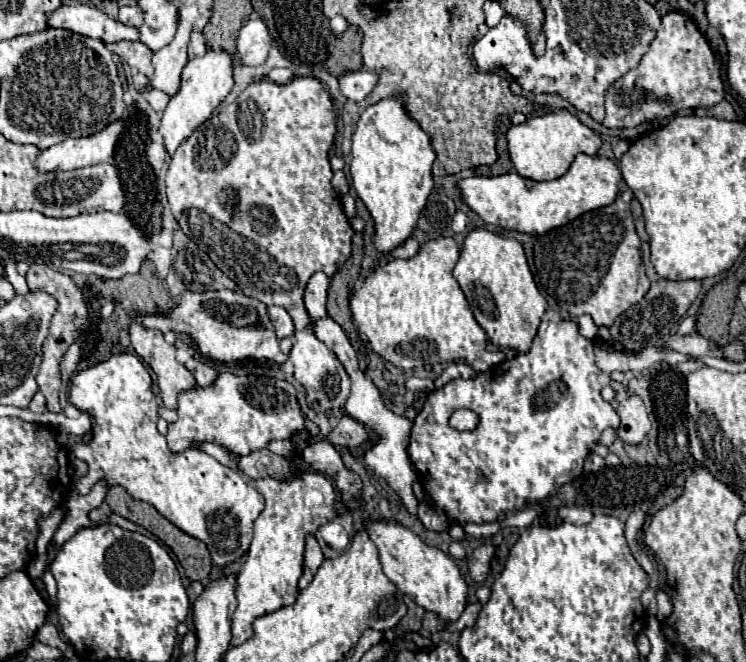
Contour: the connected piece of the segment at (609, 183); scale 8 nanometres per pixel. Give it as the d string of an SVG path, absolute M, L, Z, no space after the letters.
M577 154L571 168L561 178L555 178L555 180L549 180L549 182L529 180L529 178L519 176L513 170L513 172L507 172L503 176L473 176L473 178L461 180L459 188L461 188L461 196L463 196L465 204L475 214L479 214L487 224L501 226L505 230L523 232L523 234L547 234L553 228L559 228L559 226L573 222L575 218L579 218L585 212L609 206L615 200L615 196L619 194L619 182L621 182L621 172L615 166L615 162L601 158L601 156Z

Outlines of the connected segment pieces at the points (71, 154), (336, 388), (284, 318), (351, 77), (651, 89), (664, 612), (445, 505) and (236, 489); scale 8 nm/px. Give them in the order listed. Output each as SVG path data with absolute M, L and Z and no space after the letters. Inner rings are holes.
M115 122L95 136L67 138L65 142L39 152L39 156L35 158L35 168L39 172L65 172L107 162L113 156L113 148L121 130L123 122Z
M297 330L295 342L289 352L289 360L295 366L295 378L307 388L307 404L315 412L329 412L333 408L345 406L345 400L349 396L349 374L345 372L339 358L321 342L315 338L311 330Z
M269 306L267 308L269 312L269 318L275 326L275 332L277 332L277 338L285 338L285 336L293 336L295 328L293 328L293 320L289 318L287 310L285 308L279 308L279 306Z
M357 70L357 72L347 72L343 76L339 76L339 86L343 96L347 96L349 100L363 100L379 82L379 74L369 72L369 70Z
M669 12L661 18L655 40L639 66L613 82L605 94L607 128L635 128L653 118L669 118L681 110L709 108L723 100L725 88L719 74L719 60L687 14Z
M661 590L661 594L657 594L657 620L659 622L663 622L669 614L671 614L671 610L673 610L673 606L671 606L671 600L669 600L669 596Z
M543 320L529 354L517 354L471 380L453 380L447 386L433 390L413 422L407 448L419 482L429 494L427 500L449 518L465 524L495 522L505 510L521 508L525 502L543 500L555 494L559 486L581 474L583 460L591 452L591 446L597 444L599 434L605 428L619 426L619 416L613 406L599 394L609 382L611 378L595 364L593 342L579 334L577 322ZM459 408L471 408L479 414L479 426L473 432L459 432L449 426L449 416Z
M115 354L107 362L101 362L93 368L87 368L73 376L69 388L69 400L79 410L87 412L93 422L93 438L89 444L75 444L71 446L69 454L81 458L89 464L87 476L75 482L79 494L89 494L91 486L99 478L107 478L109 486L119 484L123 486L133 498L145 500L153 504L159 514L163 514L169 522L181 528L185 534L201 540L207 544L213 566L227 568L235 560L239 560L251 544L253 522L261 514L265 502L263 496L245 480L245 476L237 470L221 466L215 458L205 454L203 450L185 450L183 454L173 454L167 448L165 436L157 432L157 400L151 392L151 376L143 362L133 354Z

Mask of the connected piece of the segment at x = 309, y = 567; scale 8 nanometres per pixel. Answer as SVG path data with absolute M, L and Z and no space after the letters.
M313 536L307 538L307 546L305 546L305 568L303 568L303 576L299 580L299 590L307 588L307 584L313 580L313 576L317 574L321 562L323 562L323 554L321 554L321 548L317 544L317 540Z

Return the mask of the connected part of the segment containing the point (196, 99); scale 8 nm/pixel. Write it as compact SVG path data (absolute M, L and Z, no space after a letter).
M207 50L203 56L197 56L187 62L187 66L183 68L183 76L181 76L181 90L169 100L169 106L163 112L163 120L159 128L159 132L165 138L165 146L169 154L173 154L177 146L185 138L189 138L189 134L201 122L205 122L211 116L211 112L227 98L233 84L235 84L233 56L225 50Z

